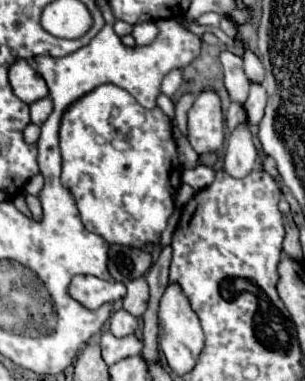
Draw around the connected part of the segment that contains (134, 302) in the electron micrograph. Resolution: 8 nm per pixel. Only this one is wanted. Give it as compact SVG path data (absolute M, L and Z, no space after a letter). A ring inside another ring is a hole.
M145 277L133 279L127 285L127 295L123 299L123 309L129 311L135 317L141 317L147 309L147 301L149 301L149 287L147 287Z

